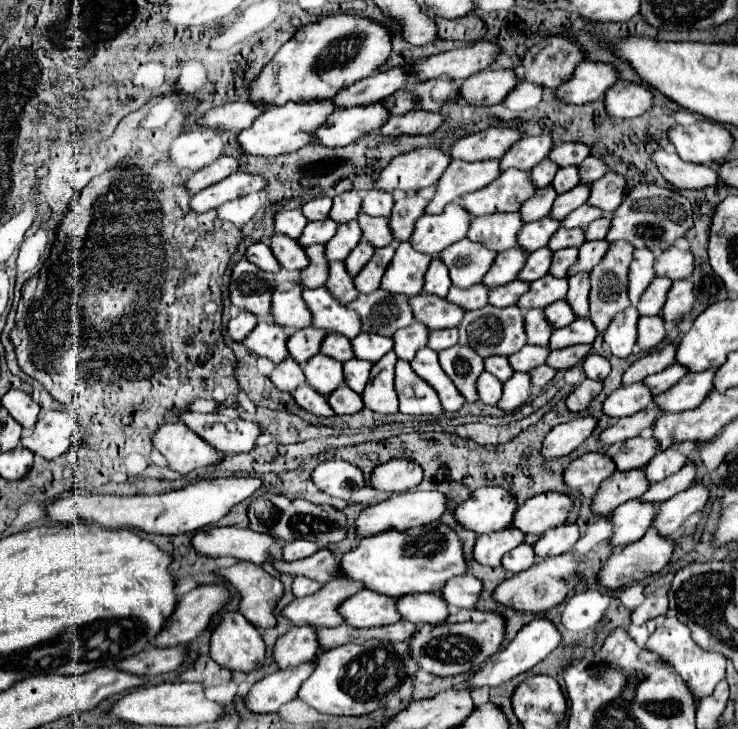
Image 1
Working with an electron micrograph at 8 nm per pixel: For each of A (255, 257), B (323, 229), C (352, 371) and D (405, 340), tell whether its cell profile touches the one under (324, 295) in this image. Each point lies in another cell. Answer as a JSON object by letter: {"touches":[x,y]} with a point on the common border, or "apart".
{"A":"apart","B":"apart","C":"apart","D":"apart"}

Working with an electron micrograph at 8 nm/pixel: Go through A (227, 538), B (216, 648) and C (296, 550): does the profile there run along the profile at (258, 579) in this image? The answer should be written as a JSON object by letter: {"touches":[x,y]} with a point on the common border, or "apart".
{"A":{"touches":[250,562]},"B":{"touches":[247,620]},"C":"apart"}

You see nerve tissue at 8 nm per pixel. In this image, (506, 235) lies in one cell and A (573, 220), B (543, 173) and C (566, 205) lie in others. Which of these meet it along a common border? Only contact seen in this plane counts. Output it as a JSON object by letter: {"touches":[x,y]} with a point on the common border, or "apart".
{"A":"apart","B":"apart","C":"apart"}

